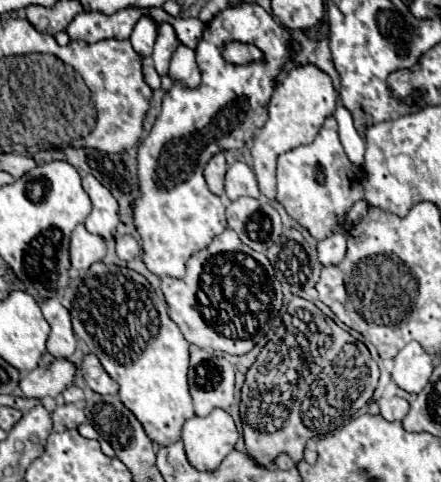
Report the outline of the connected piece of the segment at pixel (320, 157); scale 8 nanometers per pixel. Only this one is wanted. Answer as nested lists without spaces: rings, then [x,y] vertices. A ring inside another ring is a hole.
[[[327,117],[317,139],[309,145],[301,145],[293,151],[279,155],[277,161],[277,201],[297,221],[299,227],[307,229],[317,241],[333,233],[337,225],[345,221],[347,211],[353,207],[351,177],[357,175],[355,165],[349,161],[337,131],[335,117]]]

